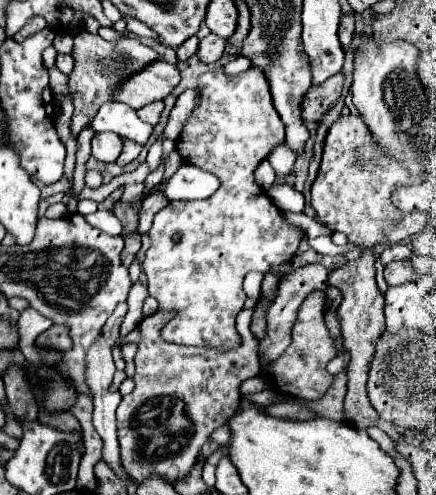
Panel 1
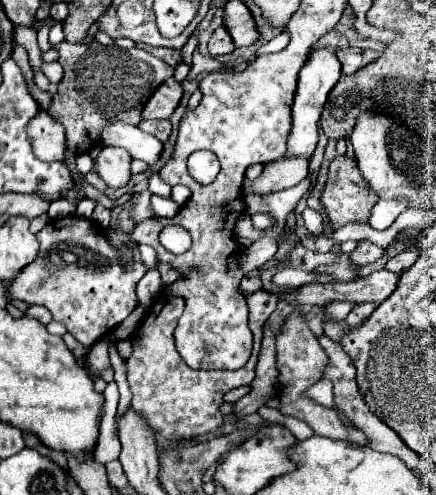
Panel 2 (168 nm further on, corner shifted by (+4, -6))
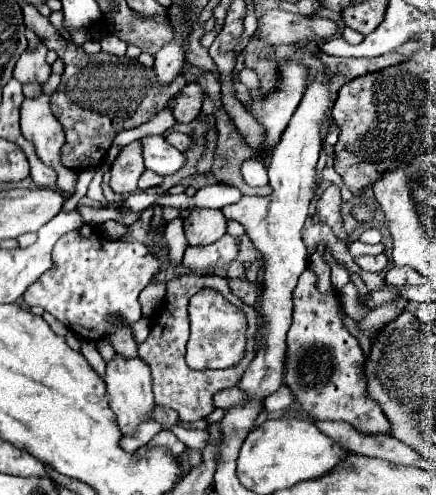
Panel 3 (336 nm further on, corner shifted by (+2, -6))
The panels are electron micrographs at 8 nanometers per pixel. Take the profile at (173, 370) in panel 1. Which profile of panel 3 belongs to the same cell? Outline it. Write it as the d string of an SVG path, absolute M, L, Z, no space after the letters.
M182 275L176 277L172 281L168 281L166 289L166 299L162 303L160 315L156 317L150 335L144 343L138 345L138 357L144 359L150 369L152 369L152 379L154 379L154 395L156 395L156 405L166 405L178 411L180 421L184 423L192 423L196 419L204 419L206 415L210 415L214 411L214 393L226 387L234 387L240 377L244 375L244 371L248 369L248 363L252 361L252 355L256 351L256 333L260 327L260 319L258 319L258 311L254 307L244 307L244 315L248 319L248 331L246 331L246 351L244 351L244 361L240 361L234 367L228 369L202 369L202 371L194 371L186 365L186 341L190 335L190 319L188 319L188 303L190 297L196 295L198 291L212 287L216 291L220 291L226 299L232 299L232 291L228 289L228 281L224 277L218 275Z

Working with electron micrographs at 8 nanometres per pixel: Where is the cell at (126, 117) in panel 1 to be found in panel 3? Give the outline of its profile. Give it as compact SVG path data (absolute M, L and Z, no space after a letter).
M146 135L144 143L144 163L146 169L168 177L178 173L186 165L186 155L176 147L168 145L162 135Z

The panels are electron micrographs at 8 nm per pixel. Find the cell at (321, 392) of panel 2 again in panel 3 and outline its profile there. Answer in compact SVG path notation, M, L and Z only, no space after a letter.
M282 385L282 389L280 391L276 391L276 395L270 395L264 403L264 409L268 411L268 413L276 413L276 411L284 411L284 409L288 409L288 405L294 401L294 395L290 393L290 389L286 387L286 385Z

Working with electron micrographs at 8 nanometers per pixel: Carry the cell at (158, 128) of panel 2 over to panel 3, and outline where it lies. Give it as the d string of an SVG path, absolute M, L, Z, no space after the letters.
M172 131L172 133L166 137L166 141L168 141L170 145L174 145L176 149L180 149L180 151L188 151L188 149L194 145L194 137L192 137L192 135L178 133L178 131Z

